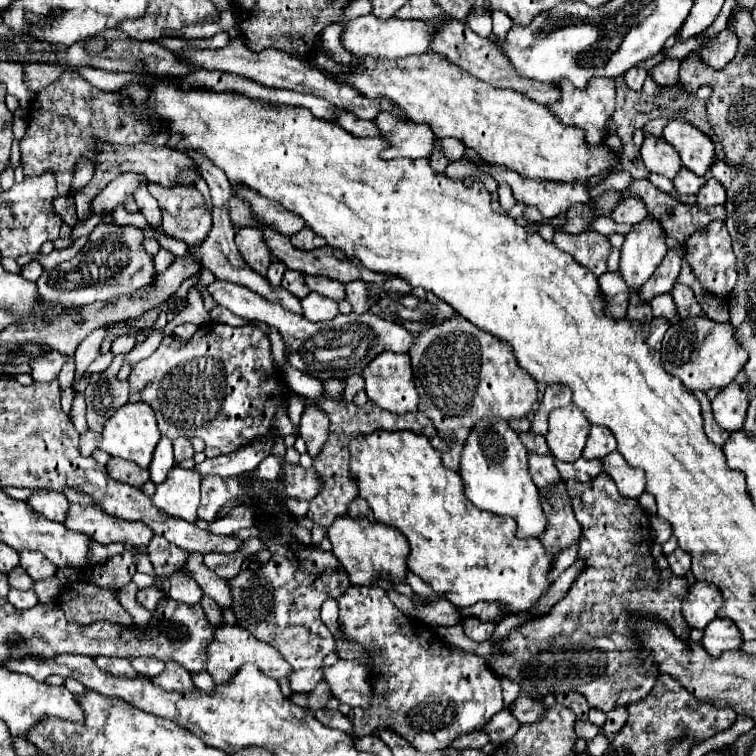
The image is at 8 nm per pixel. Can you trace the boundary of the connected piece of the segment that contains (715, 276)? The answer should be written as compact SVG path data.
M711 221L709 227L693 233L691 239L685 243L685 249L687 249L685 259L691 265L695 277L701 281L701 285L707 287L709 293L727 299L737 283L737 271L735 271L735 255L731 249L731 237L725 221Z

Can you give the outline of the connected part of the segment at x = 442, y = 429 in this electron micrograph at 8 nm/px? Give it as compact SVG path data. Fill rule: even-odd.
M457 313L451 319L447 319L445 323L433 325L433 327L417 333L413 337L413 347L409 349L409 355L411 355L411 363L413 363L413 381L415 381L415 387L417 387L417 393L419 393L419 411L425 413L433 421L439 437L449 437L449 439L445 439L447 443L465 441L467 435L469 435L469 431L471 431L471 427L477 421L481 421L481 417L499 417L499 419L505 419L505 421L509 421L509 419L521 419L521 417L527 415L527 411L531 411L533 403L537 401L537 381L525 369L519 367L519 363L515 361L515 355L513 355L511 347L507 343L501 343L501 339L497 339L495 335L489 335L487 331L481 331L479 327L475 327L473 323L469 323L465 317L461 317Z

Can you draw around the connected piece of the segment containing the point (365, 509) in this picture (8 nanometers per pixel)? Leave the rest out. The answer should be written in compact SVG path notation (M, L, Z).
M355 497L351 503L349 503L349 511L347 511L351 517L371 517L371 507L365 499L361 497Z

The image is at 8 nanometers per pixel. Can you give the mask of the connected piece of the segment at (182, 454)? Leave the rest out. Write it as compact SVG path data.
M183 437L173 441L173 451L175 451L175 461L177 461L177 463L181 463L181 461L185 461L185 459L191 459L191 457L195 455L189 439L183 439Z

